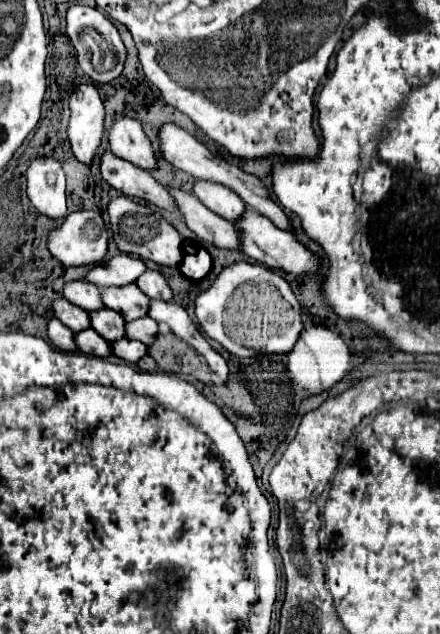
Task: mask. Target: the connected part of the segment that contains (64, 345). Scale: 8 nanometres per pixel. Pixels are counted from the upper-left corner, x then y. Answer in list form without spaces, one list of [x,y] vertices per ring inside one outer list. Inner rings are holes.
[[[52,319],[48,323],[48,337],[62,351],[78,351],[76,341],[74,341],[74,333],[68,327],[64,327],[58,319]]]

